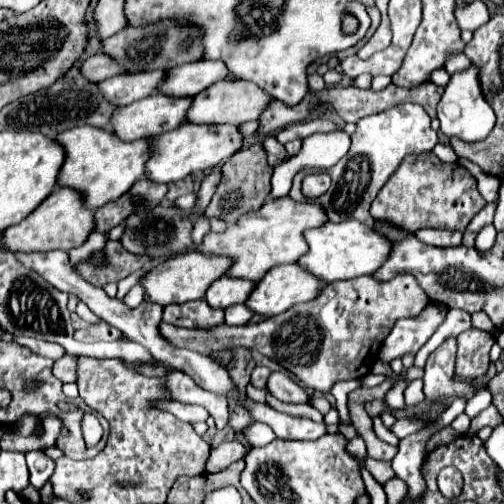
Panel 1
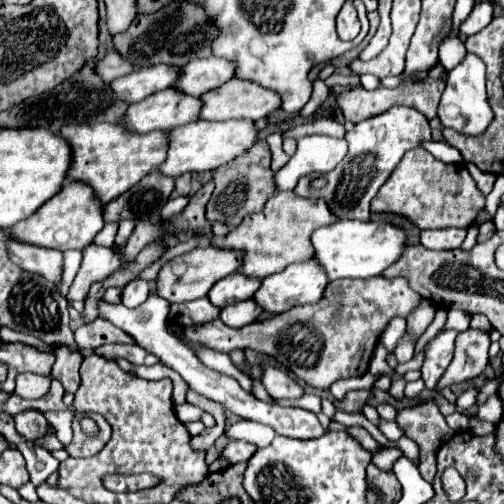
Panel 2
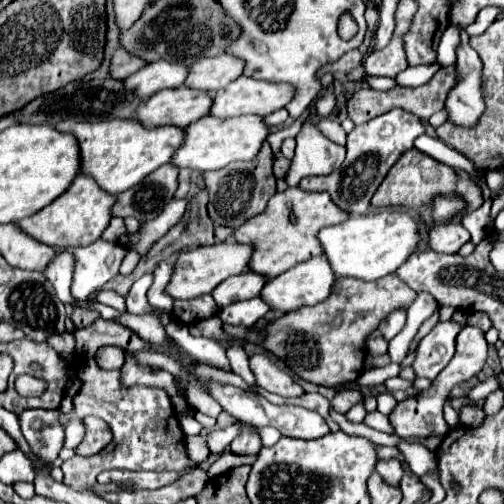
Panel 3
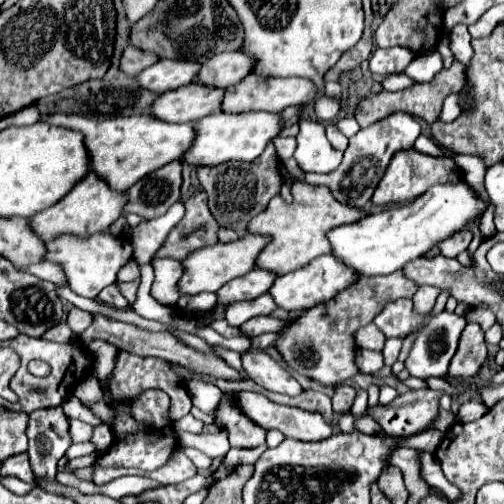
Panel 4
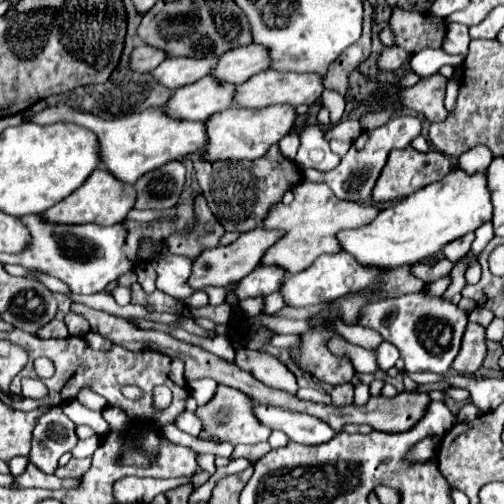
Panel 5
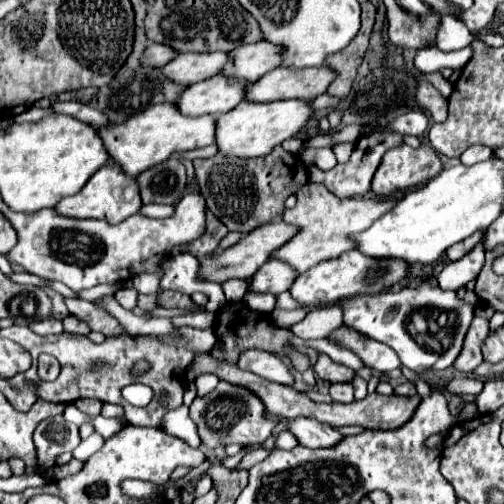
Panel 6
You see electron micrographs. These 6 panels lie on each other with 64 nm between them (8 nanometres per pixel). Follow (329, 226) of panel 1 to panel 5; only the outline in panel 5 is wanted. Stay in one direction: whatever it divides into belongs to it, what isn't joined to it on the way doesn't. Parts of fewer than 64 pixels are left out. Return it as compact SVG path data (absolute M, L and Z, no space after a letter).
M454 168L440 182L428 184L402 202L384 208L370 224L344 230L336 238L340 240L340 248L354 256L360 264L368 268L392 270L396 266L408 266L432 258L444 248L444 244L474 232L490 218L492 202L486 188L486 174L468 176L466 172Z

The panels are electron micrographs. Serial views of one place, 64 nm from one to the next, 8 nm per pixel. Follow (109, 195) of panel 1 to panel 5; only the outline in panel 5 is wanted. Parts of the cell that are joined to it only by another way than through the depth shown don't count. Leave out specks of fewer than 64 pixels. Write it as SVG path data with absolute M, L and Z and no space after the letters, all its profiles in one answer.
M66 104L50 106L38 112L32 122L46 124L46 122L72 122L78 126L88 128L96 134L98 146L100 146L100 162L104 170L108 170L116 180L122 184L134 184L140 176L144 176L150 170L160 168L162 164L168 164L172 160L182 160L184 156L200 150L206 142L206 132L202 122L190 122L190 120L172 120L168 118L160 108L156 110L144 110L132 116L116 118L116 120L104 120L96 118L92 114L78 112Z

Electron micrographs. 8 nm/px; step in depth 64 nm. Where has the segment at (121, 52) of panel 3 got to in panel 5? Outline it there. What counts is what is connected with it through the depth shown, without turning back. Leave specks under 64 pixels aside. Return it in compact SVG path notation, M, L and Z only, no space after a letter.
M140 44L132 50L130 56L130 68L134 68L134 72L150 72L152 68L156 68L162 60L166 58L166 54L162 50L150 48L146 44Z

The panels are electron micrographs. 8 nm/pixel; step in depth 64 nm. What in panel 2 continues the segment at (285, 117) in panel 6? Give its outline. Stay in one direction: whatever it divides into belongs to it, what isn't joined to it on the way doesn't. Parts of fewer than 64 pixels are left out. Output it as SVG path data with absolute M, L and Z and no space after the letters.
M196 120L192 124L174 128L168 136L168 156L156 166L156 170L164 176L182 176L186 172L206 172L216 170L228 160L240 156L256 142L256 130L252 120L226 120L226 122L208 122Z

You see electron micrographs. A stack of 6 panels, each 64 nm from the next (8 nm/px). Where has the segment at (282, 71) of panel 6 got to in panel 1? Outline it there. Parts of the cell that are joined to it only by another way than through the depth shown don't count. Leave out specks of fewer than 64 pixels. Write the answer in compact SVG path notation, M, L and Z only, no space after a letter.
M222 80L208 86L204 92L192 96L192 104L186 112L186 124L244 124L248 120L258 120L266 104L272 100L268 92L246 80Z

